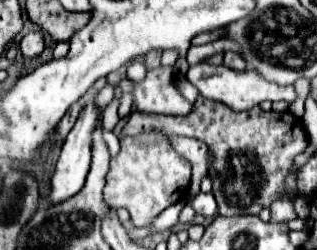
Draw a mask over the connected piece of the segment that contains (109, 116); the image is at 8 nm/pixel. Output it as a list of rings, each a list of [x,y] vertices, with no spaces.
[[[113,98],[113,100],[107,104],[107,108],[103,110],[103,130],[112,131],[115,124],[117,124],[117,108],[119,108],[119,102],[121,102],[121,98]]]

